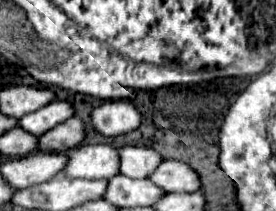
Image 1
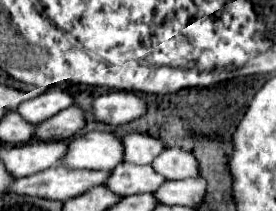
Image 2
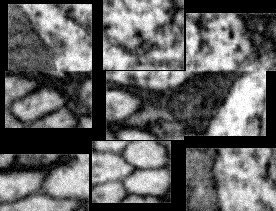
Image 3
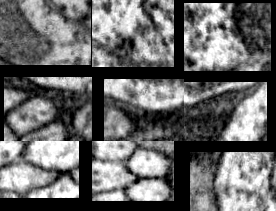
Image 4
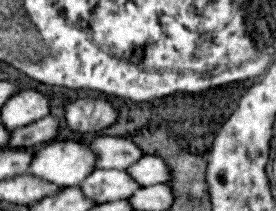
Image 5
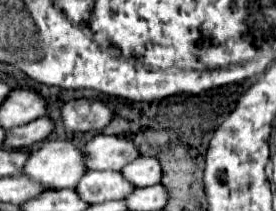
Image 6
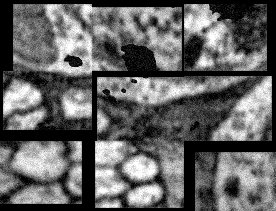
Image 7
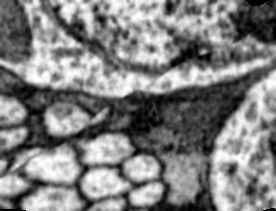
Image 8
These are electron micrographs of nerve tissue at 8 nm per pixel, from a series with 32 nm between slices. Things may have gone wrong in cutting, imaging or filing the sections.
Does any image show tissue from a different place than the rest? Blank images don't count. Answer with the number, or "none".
none

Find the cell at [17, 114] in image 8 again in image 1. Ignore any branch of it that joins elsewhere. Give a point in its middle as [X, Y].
[37, 123]

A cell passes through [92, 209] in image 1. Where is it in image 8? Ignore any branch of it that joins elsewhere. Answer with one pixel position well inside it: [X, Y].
[44, 201]

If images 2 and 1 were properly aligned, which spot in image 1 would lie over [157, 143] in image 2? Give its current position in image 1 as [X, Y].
[149, 155]

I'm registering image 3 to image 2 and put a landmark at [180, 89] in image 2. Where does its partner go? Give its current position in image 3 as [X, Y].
[181, 85]

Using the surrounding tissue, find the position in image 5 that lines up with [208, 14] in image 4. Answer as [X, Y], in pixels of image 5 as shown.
[217, 12]

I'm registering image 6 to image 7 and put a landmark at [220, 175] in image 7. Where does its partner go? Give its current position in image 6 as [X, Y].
[209, 164]

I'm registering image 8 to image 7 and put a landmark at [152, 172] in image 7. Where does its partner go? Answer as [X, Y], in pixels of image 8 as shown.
[159, 171]

